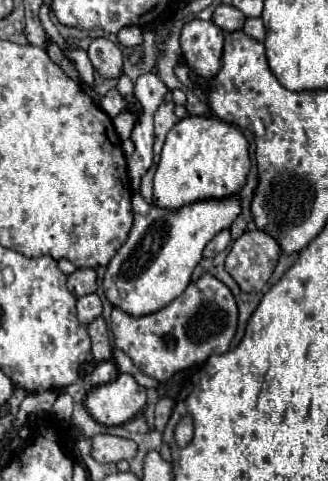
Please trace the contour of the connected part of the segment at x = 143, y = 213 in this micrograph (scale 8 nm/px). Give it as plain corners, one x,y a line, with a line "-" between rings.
141,191
133,193
133,227
127,243
117,251
117,255
109,261
103,291
105,297
119,307
127,315
143,317
147,313
155,313
169,305
191,281
191,273
201,259
203,247
223,229
231,227
233,219
239,215
239,197
227,199
207,199
197,201
189,207
181,207
179,211
159,209
149,205

